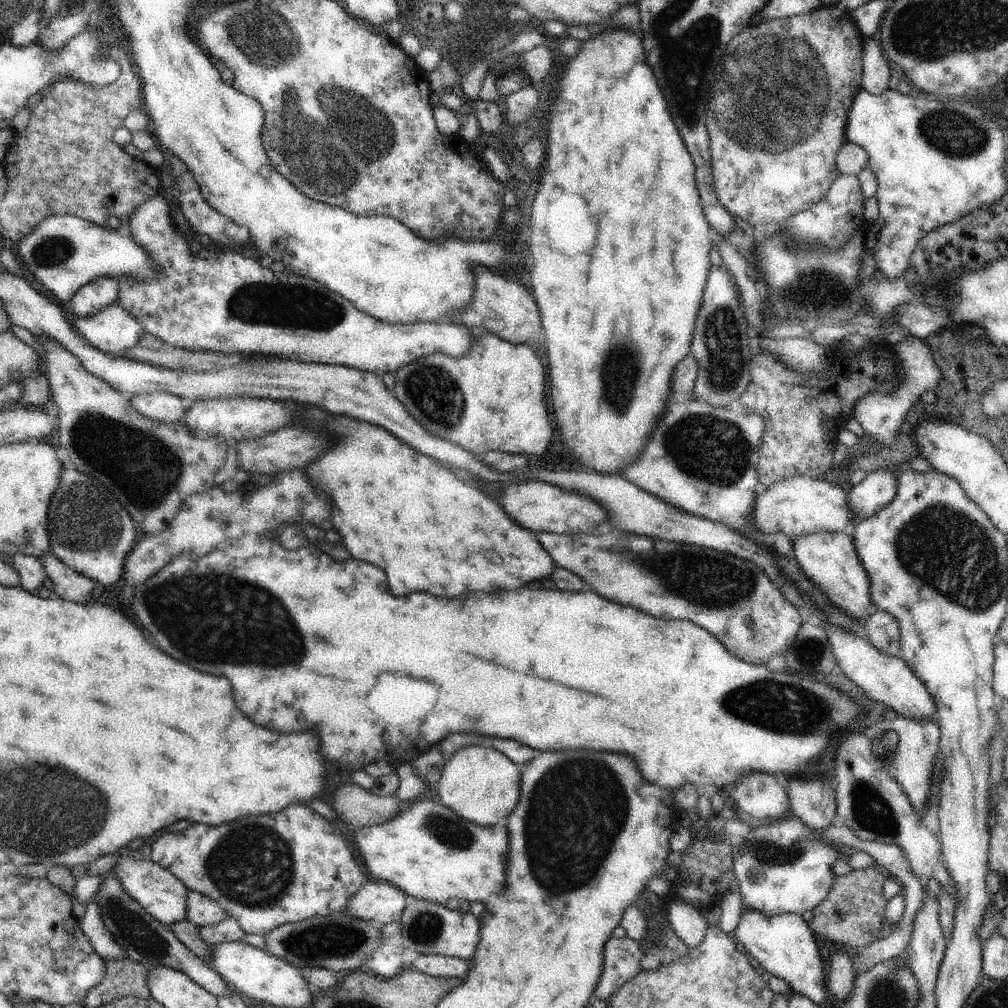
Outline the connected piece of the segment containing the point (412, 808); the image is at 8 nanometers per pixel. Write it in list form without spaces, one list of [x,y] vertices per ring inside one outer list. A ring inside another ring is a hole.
[[[427,795],[405,804],[402,812],[384,824],[364,826],[353,835],[353,849],[357,851],[368,870],[368,878],[390,882],[406,896],[445,905],[449,900],[484,902],[492,894],[498,894],[506,886],[506,860],[508,860],[508,818],[502,818],[494,826],[480,826],[464,820],[457,812],[439,802],[433,795]]]

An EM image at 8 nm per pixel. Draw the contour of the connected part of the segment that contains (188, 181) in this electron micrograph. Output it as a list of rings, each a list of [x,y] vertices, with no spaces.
[[[184,172],[178,178],[178,200],[180,200],[180,210],[188,222],[191,229],[197,234],[206,234],[212,242],[222,244],[227,248],[244,248],[250,244],[249,231],[235,223],[232,224],[228,218],[222,216],[220,212],[214,212],[202,198],[198,184],[192,176],[192,172]]]

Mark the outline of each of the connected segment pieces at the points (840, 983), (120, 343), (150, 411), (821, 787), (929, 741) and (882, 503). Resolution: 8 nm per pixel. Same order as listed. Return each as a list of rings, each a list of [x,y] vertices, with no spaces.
[[[830,952],[829,966],[830,970],[827,974],[830,986],[830,994],[836,1000],[844,1000],[848,998],[848,994],[854,988],[854,962],[852,957],[846,952]]]
[[[117,302],[110,304],[102,312],[94,314],[94,316],[82,318],[82,316],[75,316],[69,313],[69,317],[71,317],[71,323],[76,328],[76,334],[84,336],[86,342],[92,344],[92,348],[99,348],[102,352],[109,355],[117,352],[123,354],[126,350],[134,348],[134,346],[138,345],[138,340],[146,334],[142,324]]]
[[[154,392],[154,394],[133,395],[130,397],[130,404],[144,418],[156,422],[175,423],[182,419],[190,403],[174,394]]]
[[[788,778],[788,804],[793,815],[812,830],[826,830],[836,823],[836,794],[822,778],[792,780]]]
[[[897,716],[891,721],[880,721],[879,723],[866,725],[866,727],[859,731],[872,742],[878,740],[888,730],[892,730],[892,732],[897,734],[898,746],[895,746],[894,750],[888,749],[882,754],[886,754],[886,763],[892,772],[894,772],[894,780],[902,786],[902,790],[908,796],[914,812],[920,816],[920,820],[924,820],[930,811],[938,808],[938,806],[928,806],[928,800],[930,800],[932,774],[934,774],[934,766],[936,766],[936,756],[938,754],[941,736],[939,722],[934,722],[932,718],[924,718],[924,720],[916,722],[912,718]]]
[[[878,470],[867,473],[858,485],[846,485],[848,506],[856,512],[860,521],[880,512],[894,500],[898,478],[900,475],[895,475],[891,470]]]

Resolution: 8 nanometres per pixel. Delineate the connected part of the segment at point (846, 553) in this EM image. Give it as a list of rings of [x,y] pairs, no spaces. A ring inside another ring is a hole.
[[[812,532],[790,538],[790,542],[794,546],[794,558],[810,582],[818,586],[834,606],[850,612],[854,620],[867,621],[875,602],[870,598],[870,580],[866,578],[850,532]]]

